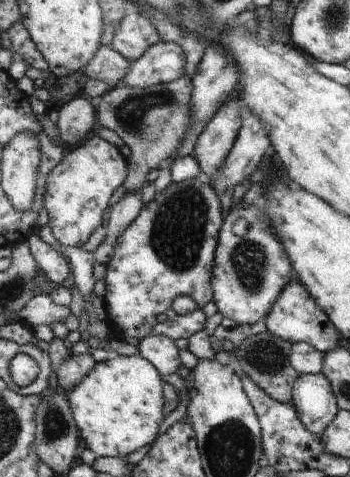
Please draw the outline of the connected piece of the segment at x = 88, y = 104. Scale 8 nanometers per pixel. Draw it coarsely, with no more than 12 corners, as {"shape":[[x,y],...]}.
{"shape":[[78,95],[58,111],[65,144],[80,145],[96,127],[96,101]]}

